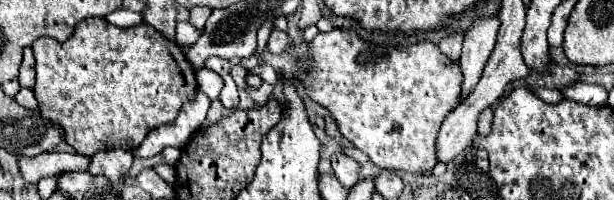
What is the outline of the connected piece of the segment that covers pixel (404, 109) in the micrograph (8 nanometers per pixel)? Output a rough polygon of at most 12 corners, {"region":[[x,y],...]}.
{"region":[[318,33],[306,95],[380,169],[436,165],[460,67]]}

